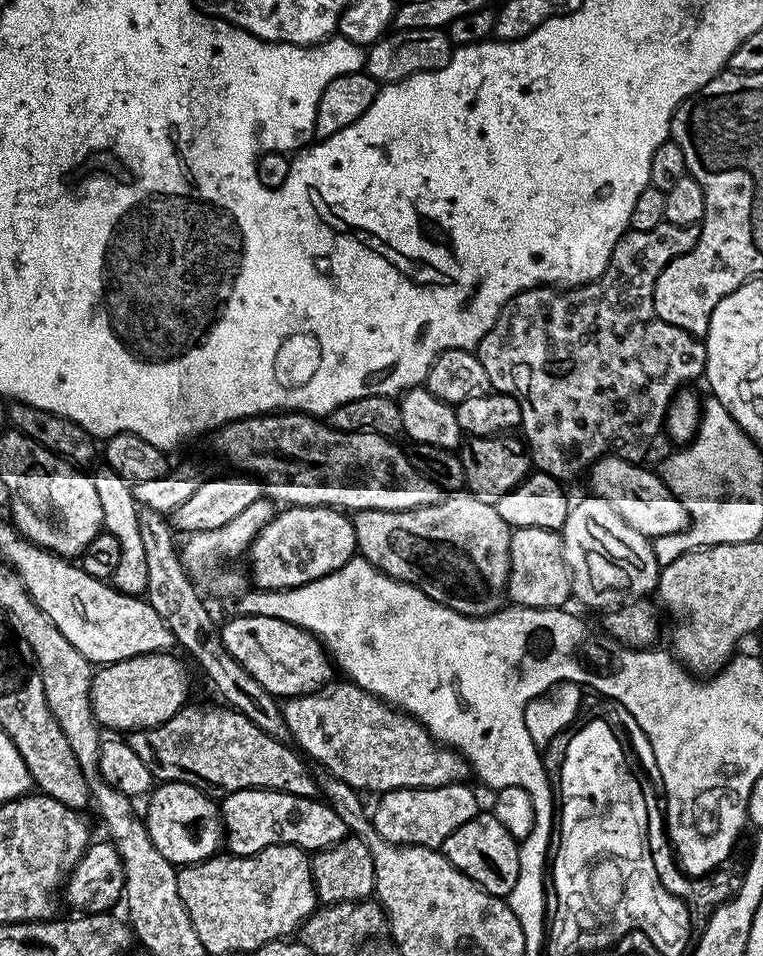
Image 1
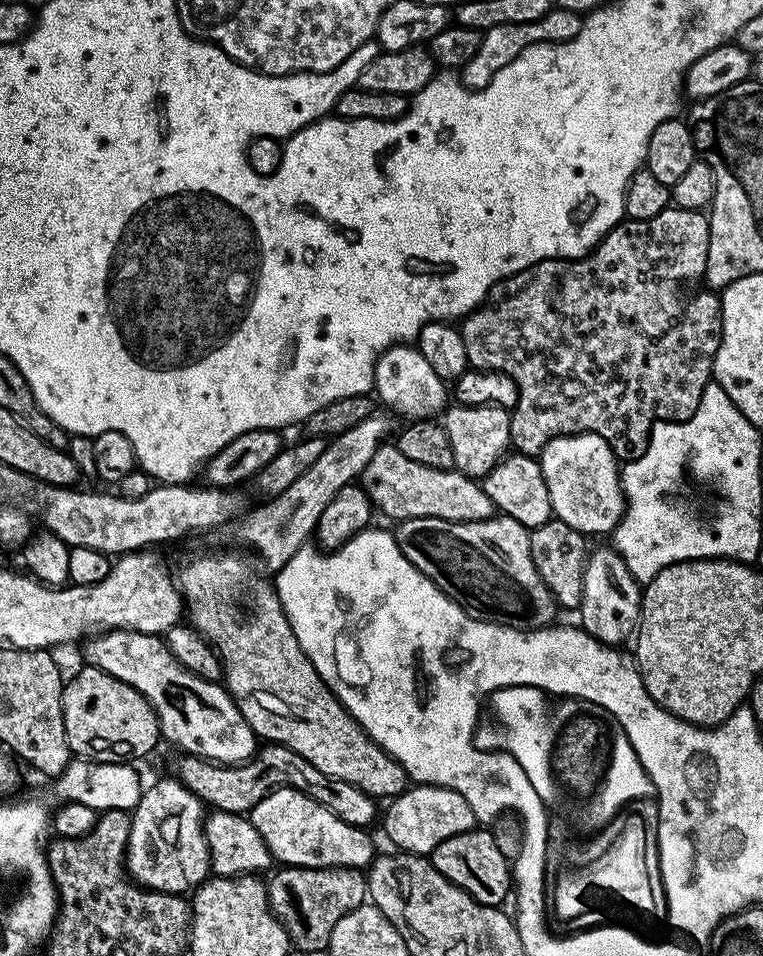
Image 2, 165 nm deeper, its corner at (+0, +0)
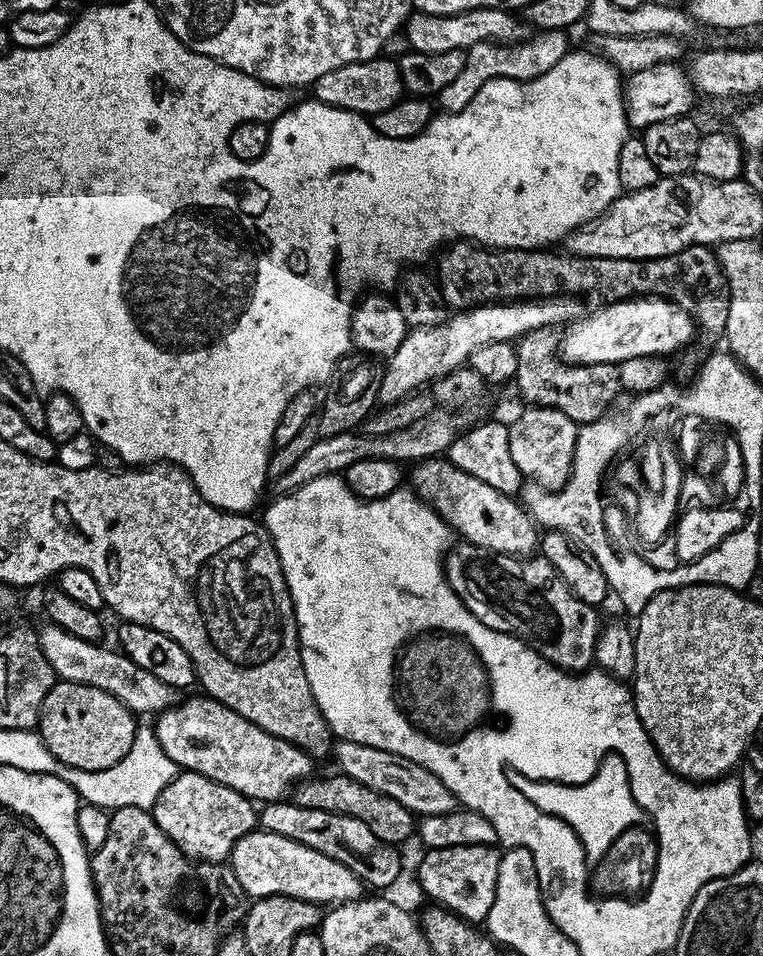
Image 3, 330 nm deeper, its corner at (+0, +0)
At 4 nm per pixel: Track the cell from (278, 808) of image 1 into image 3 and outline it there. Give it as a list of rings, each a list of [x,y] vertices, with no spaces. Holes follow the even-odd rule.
[[[268,802],[259,809],[258,824],[263,831],[282,834],[282,838],[302,842],[302,846],[310,846],[310,850],[318,850],[318,854],[342,862],[342,866],[351,870],[365,885],[388,888],[400,876],[400,856],[396,853],[399,851],[377,838],[374,830],[370,830],[366,822],[358,822],[358,818],[310,810],[291,802]]]

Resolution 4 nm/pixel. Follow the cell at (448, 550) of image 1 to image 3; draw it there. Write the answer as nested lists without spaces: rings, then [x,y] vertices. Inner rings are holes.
[[[467,542],[453,543],[444,557],[444,576],[458,598],[490,630],[517,636],[544,660],[569,674],[593,667],[602,619],[595,607],[582,602],[557,578],[543,556],[507,556]]]

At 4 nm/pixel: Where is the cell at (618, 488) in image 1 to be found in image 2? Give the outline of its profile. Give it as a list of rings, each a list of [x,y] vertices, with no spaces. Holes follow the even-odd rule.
[[[593,432],[559,436],[540,451],[538,459],[542,478],[546,478],[546,490],[550,490],[555,519],[566,522],[566,526],[574,526],[574,530],[588,538],[615,529],[624,516],[626,501],[620,483],[622,468],[606,438]]]

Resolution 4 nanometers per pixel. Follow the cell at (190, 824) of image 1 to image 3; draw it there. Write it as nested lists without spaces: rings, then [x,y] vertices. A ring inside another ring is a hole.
[[[263,830],[250,831],[237,841],[230,855],[230,865],[244,893],[252,898],[289,896],[321,906],[335,906],[361,899],[366,892],[362,881],[342,866],[342,862],[334,862],[334,858],[326,858],[326,854],[318,854],[318,850],[302,846],[302,842]]]

